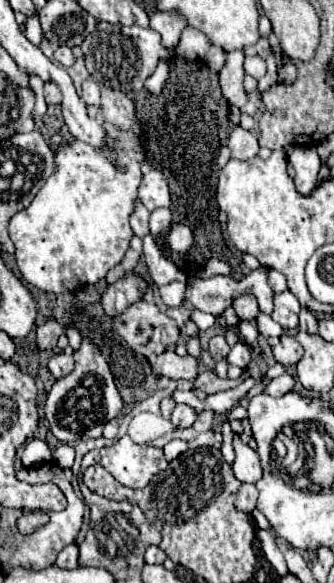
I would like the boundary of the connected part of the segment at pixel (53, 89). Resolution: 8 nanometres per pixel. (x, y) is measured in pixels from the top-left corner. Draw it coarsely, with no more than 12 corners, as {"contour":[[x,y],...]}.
{"contour":[[45,84],[45,100],[49,106],[61,104],[57,84]]}

